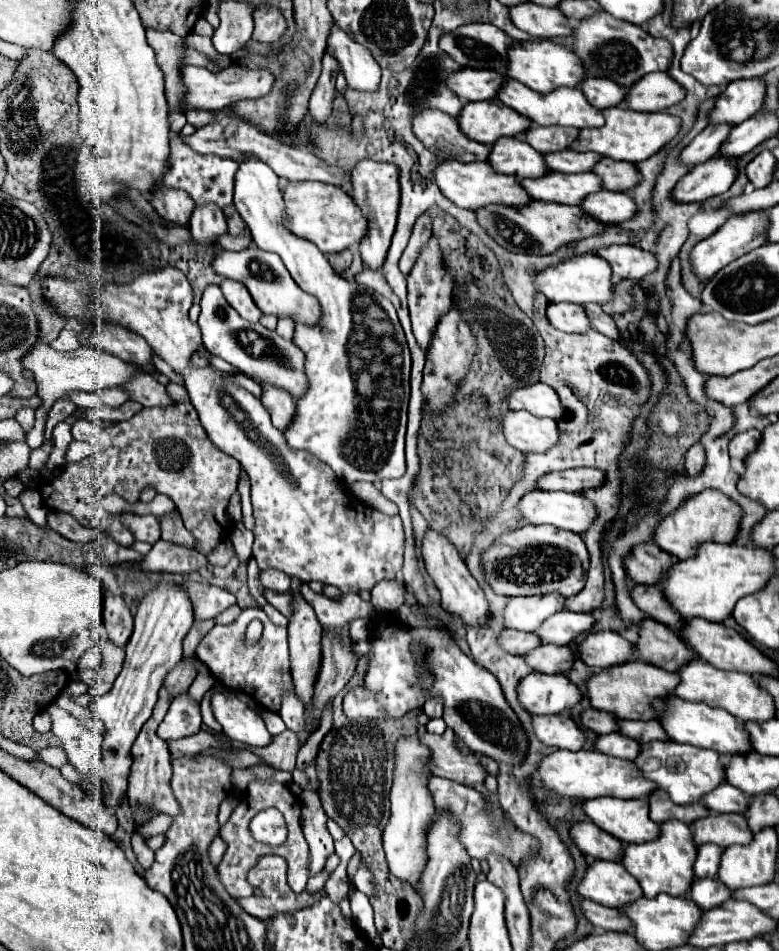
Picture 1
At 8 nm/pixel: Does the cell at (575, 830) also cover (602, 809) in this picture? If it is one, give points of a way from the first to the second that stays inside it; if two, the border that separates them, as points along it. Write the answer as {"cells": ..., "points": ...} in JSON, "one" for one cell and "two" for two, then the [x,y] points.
{"cells":"two","points":[[587,820],[590,820],[592,823],[594,823],[595,826],[598,826],[600,829],[603,829],[612,837],[619,839],[624,845]]}

